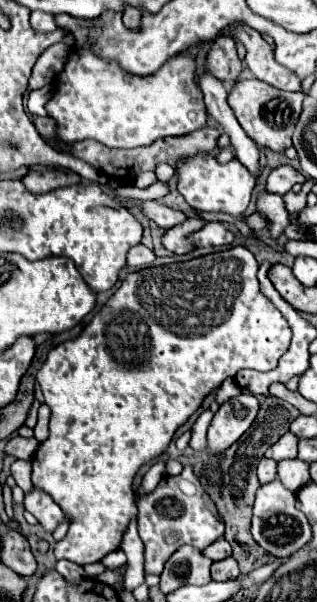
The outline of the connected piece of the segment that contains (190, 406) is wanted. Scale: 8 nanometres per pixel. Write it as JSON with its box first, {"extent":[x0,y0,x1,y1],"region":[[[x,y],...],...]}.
{"extent":[32,246,292,566],"region":[[[234,246],[230,250],[208,254],[202,258],[188,260],[188,262],[176,262],[176,264],[168,264],[168,266],[154,266],[154,268],[144,268],[140,272],[132,272],[122,280],[122,286],[118,288],[118,292],[90,320],[90,324],[82,330],[82,334],[78,338],[64,342],[64,344],[58,344],[56,348],[50,350],[46,362],[42,364],[42,368],[36,374],[36,380],[38,380],[42,394],[44,394],[44,402],[52,410],[50,436],[34,452],[32,482],[36,488],[48,492],[54,498],[54,502],[68,516],[74,518],[66,538],[56,542],[56,548],[54,548],[56,560],[64,558],[64,560],[70,560],[78,566],[86,566],[92,562],[100,562],[106,554],[118,550],[120,542],[122,542],[122,534],[124,534],[130,518],[138,512],[136,504],[134,504],[134,490],[132,490],[132,480],[134,480],[134,474],[138,472],[138,468],[142,464],[146,464],[148,460],[160,456],[168,448],[174,432],[200,408],[202,400],[214,388],[218,388],[226,378],[234,378],[238,374],[238,370],[242,370],[242,368],[254,368],[260,372],[268,372],[278,364],[284,350],[288,350],[292,330],[290,330],[286,318],[280,314],[280,310],[260,292],[256,272],[258,272],[258,262],[250,254],[250,250],[244,246]]]}

